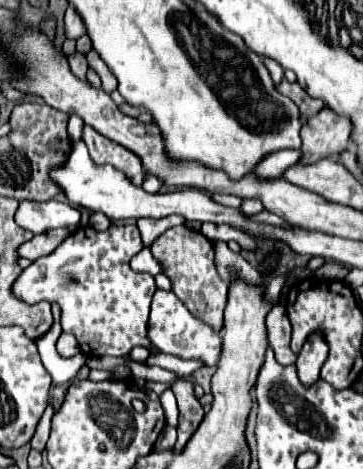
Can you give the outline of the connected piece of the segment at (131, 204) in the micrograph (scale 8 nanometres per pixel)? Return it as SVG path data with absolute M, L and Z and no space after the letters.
M76 141L68 163L52 171L52 179L62 187L70 203L86 207L88 211L102 211L110 219L142 219L142 217L166 217L170 213L170 193L146 193L142 187L132 185L126 175L110 165L94 165L88 157L86 145Z

